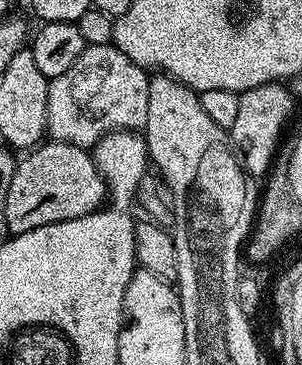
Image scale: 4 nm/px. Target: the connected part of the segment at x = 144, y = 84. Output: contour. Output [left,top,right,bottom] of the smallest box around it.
[47,42,150,149]

